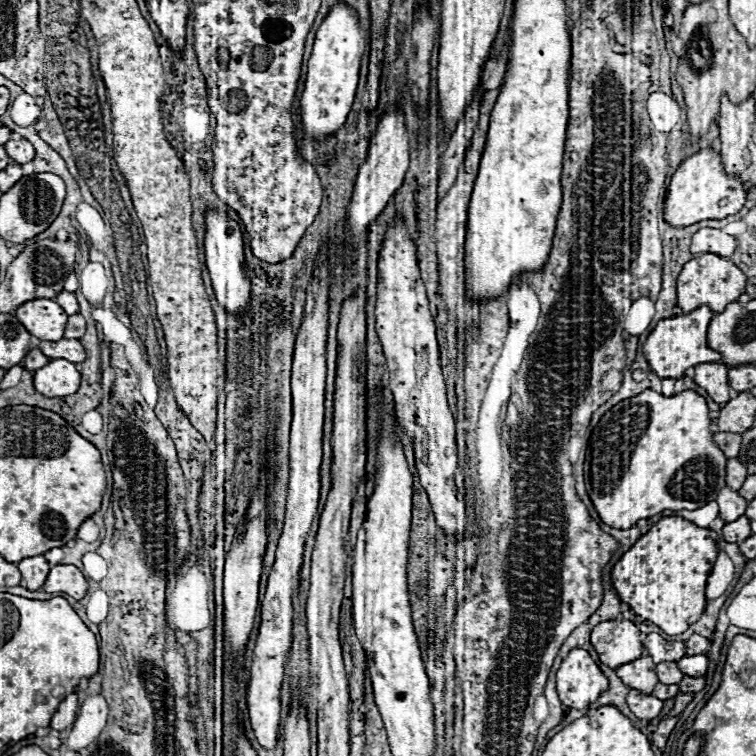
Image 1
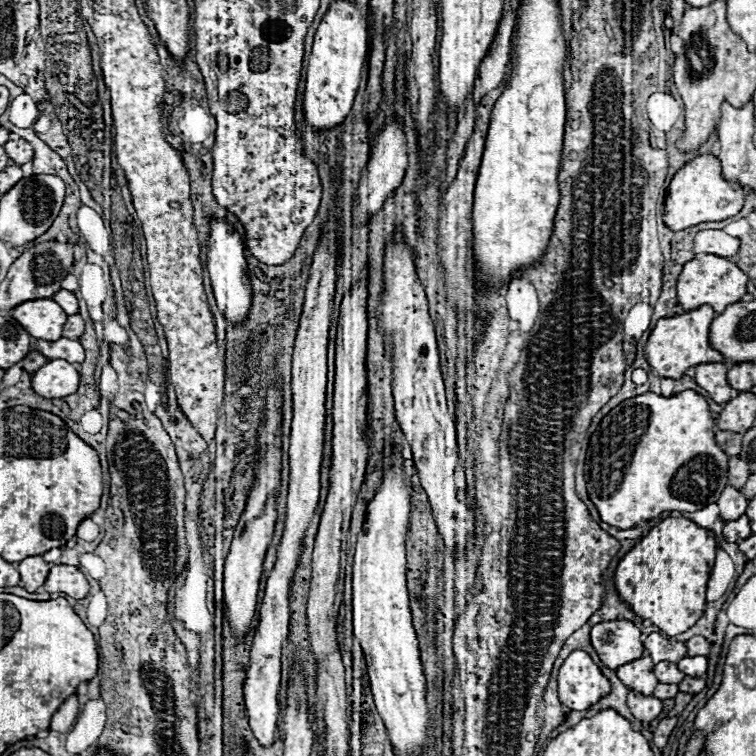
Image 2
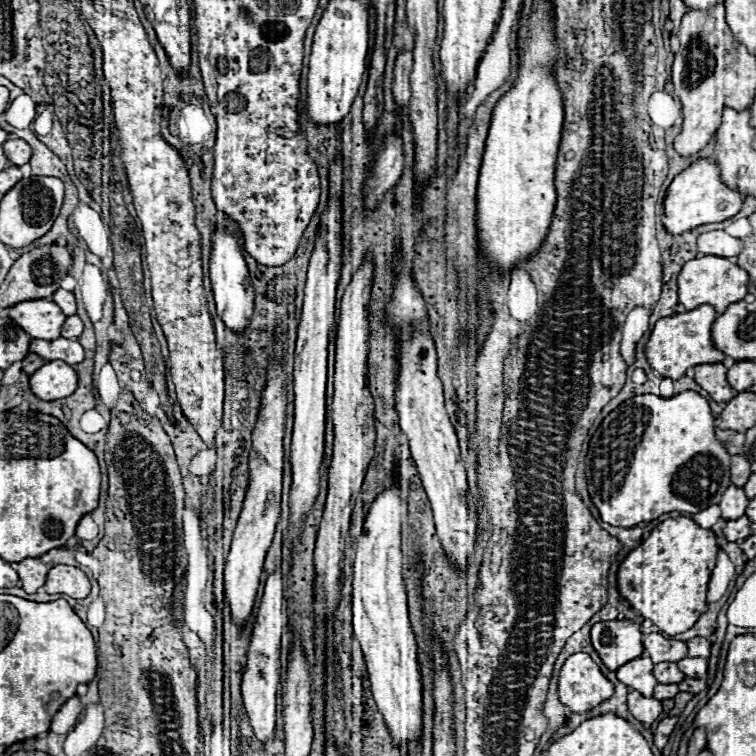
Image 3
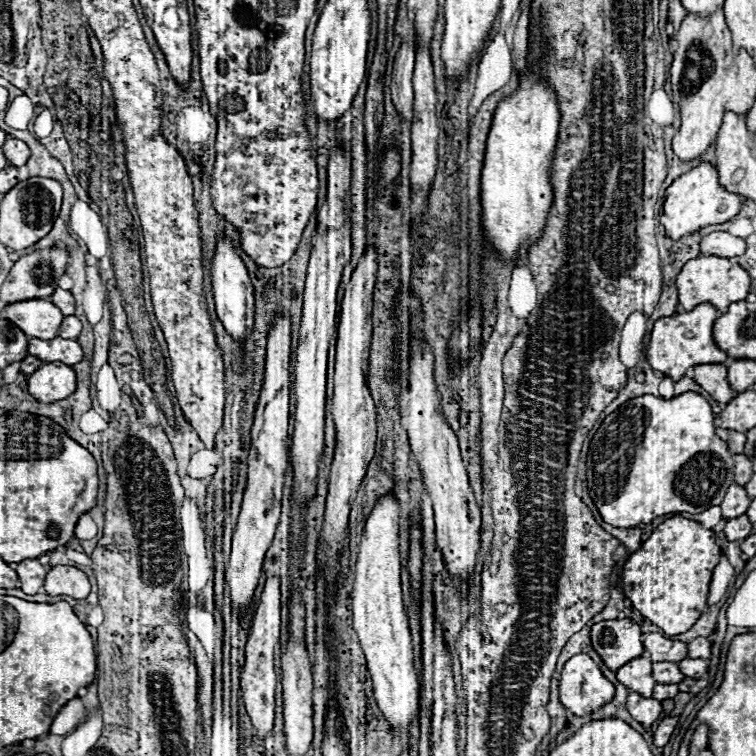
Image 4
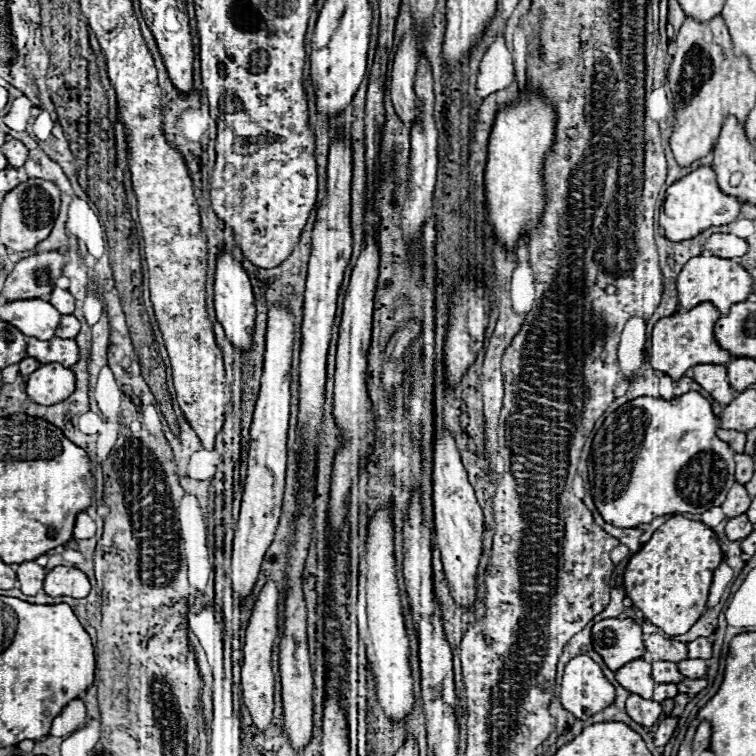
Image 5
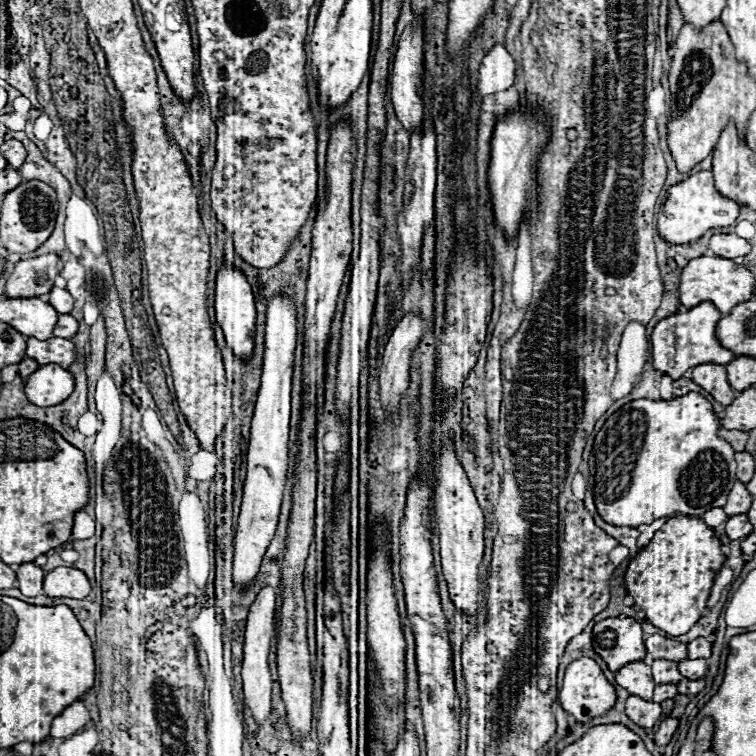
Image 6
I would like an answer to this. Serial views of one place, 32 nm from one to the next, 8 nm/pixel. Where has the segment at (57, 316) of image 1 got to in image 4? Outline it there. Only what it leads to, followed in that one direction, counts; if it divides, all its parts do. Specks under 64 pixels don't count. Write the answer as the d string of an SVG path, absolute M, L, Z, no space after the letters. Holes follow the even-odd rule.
M22 300L2 308L2 318L12 320L26 336L52 340L58 336L64 314L48 300Z

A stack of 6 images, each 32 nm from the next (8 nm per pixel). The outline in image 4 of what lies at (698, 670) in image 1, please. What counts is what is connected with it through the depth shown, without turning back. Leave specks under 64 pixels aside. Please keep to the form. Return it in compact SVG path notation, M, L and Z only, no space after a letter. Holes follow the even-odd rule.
M684 658L678 662L680 666L680 672L684 676L706 676L706 670L708 670L708 662L702 660L702 658Z

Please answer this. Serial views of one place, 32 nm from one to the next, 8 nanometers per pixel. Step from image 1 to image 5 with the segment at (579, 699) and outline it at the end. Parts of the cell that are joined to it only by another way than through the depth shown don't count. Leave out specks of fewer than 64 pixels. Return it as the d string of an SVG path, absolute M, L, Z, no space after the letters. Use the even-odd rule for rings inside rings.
M590 656L572 658L562 676L560 702L576 718L590 718L614 700L614 686L606 680L600 666Z

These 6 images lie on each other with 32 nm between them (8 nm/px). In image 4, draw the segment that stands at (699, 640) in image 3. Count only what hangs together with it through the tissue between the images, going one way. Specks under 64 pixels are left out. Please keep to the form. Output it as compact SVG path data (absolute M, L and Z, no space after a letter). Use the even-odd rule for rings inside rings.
M704 636L688 642L688 656L690 658L710 658L710 642Z

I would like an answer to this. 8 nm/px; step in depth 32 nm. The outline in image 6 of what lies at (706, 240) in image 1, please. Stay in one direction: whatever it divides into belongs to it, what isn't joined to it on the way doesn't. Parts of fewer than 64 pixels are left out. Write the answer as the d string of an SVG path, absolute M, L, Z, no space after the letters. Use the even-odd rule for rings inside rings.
M714 234L708 242L708 250L714 256L738 258L738 256L746 256L750 252L750 244L736 234Z

